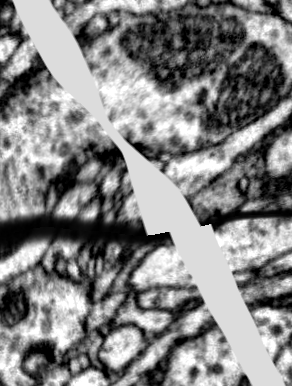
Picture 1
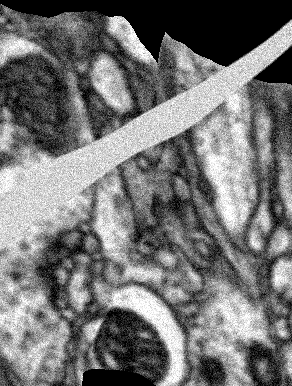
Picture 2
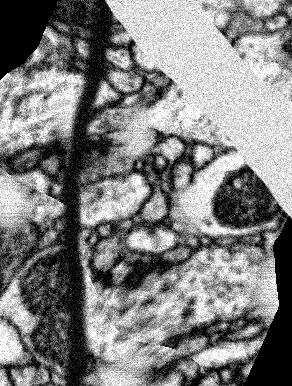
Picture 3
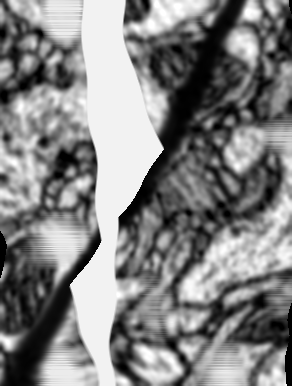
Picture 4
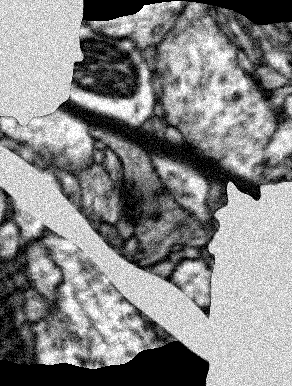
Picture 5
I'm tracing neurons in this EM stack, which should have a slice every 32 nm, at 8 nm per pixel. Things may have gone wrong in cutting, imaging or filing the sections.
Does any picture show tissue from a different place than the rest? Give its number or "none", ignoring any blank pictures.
none

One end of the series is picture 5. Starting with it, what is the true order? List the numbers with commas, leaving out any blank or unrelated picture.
5, 3, 4, 2, 1

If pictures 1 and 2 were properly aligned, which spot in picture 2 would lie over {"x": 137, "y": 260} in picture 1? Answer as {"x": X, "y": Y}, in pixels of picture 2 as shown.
{"x": 217, "y": 230}

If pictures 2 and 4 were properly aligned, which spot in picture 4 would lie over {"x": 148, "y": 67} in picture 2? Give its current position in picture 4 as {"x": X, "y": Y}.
{"x": 284, "y": 174}

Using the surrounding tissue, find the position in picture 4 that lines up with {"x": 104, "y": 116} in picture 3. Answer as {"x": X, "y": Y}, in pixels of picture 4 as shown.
{"x": 186, "y": 259}

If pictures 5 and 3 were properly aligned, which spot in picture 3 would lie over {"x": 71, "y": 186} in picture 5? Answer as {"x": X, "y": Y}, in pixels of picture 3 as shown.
{"x": 123, "y": 101}

